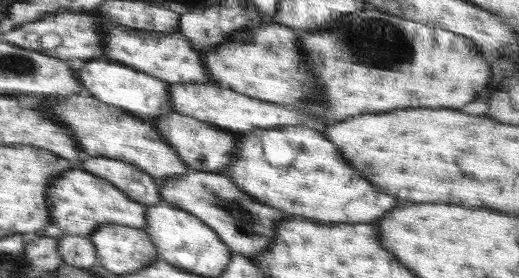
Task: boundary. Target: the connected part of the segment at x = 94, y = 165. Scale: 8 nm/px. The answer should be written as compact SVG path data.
M85 156L78 168L109 180L115 188L125 192L131 200L147 205L156 205L161 202L159 181L150 173L126 161L107 156Z

